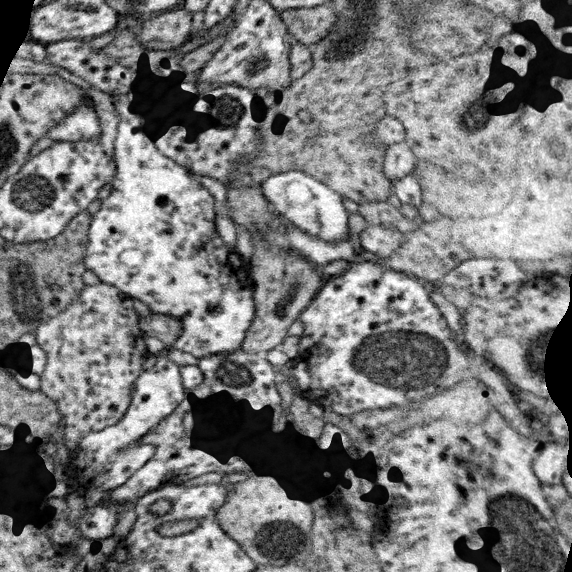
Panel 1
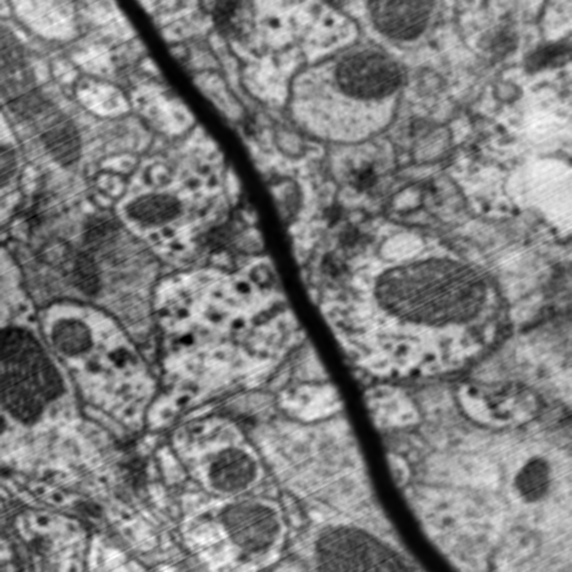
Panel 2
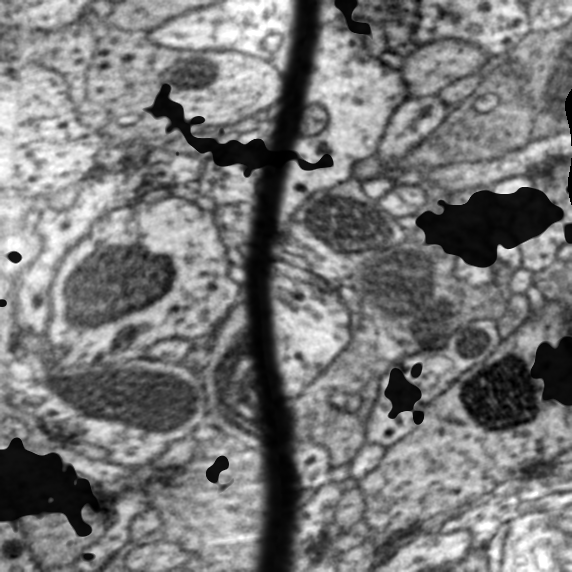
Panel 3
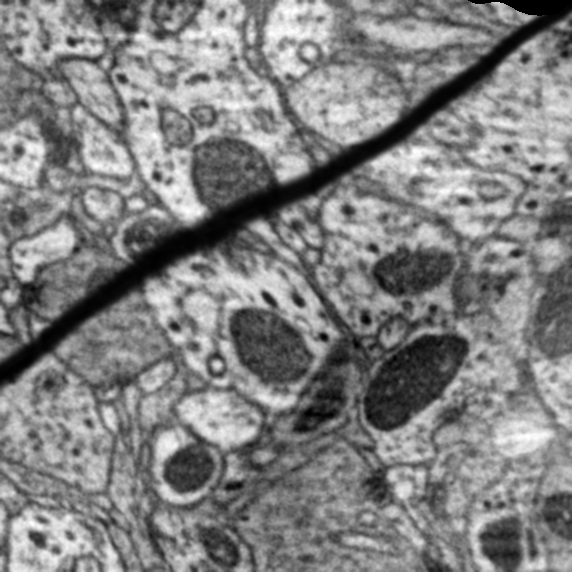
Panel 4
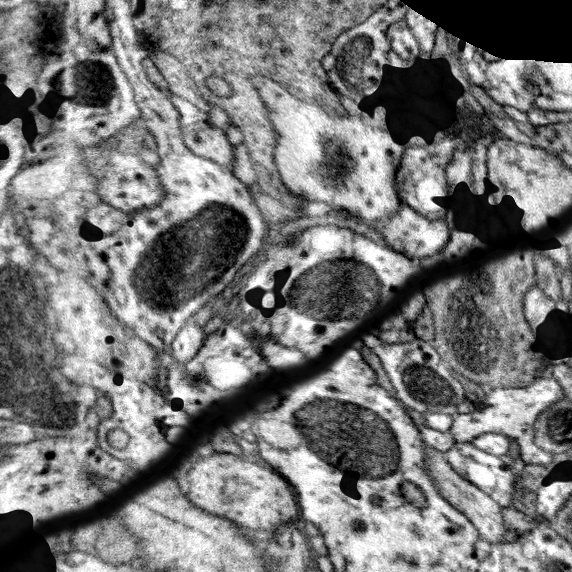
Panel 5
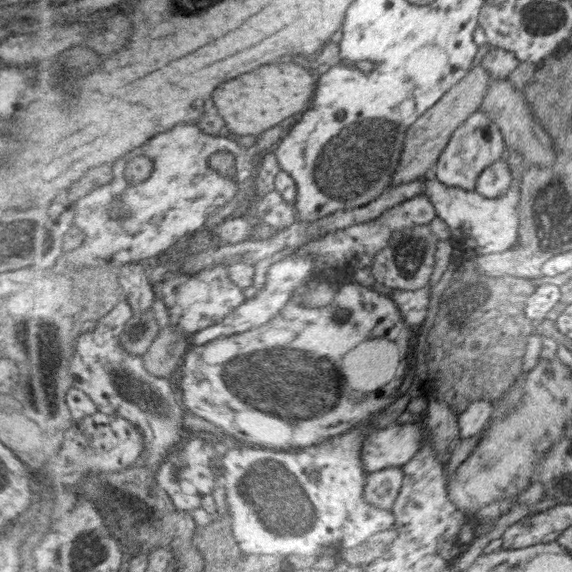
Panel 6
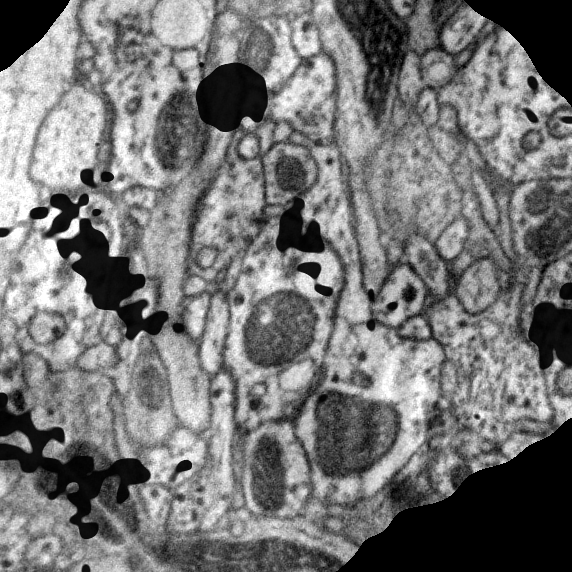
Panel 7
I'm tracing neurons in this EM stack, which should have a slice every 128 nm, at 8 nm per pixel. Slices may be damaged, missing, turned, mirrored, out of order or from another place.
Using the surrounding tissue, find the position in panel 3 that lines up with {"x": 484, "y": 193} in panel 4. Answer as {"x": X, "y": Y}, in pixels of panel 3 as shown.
{"x": 65, "y": 205}

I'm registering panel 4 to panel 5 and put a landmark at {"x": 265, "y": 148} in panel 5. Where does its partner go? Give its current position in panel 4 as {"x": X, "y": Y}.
{"x": 345, "y": 483}

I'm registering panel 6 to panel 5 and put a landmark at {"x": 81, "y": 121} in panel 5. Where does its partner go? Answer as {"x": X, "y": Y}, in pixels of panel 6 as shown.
{"x": 77, "y": 507}

